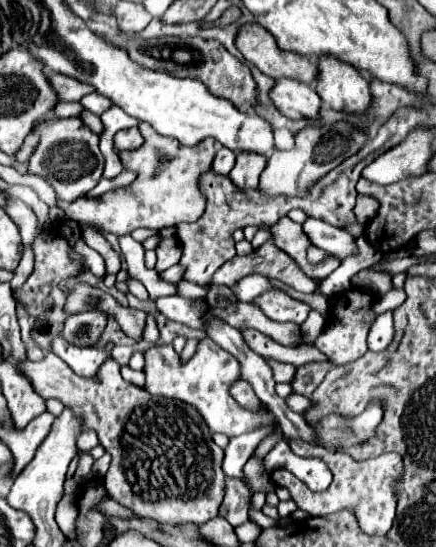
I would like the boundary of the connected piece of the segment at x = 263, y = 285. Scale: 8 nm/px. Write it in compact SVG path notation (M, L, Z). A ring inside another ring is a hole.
M251 274L247 278L241 278L237 284L233 287L232 291L238 301L251 302L255 296L263 294L265 290L269 290L271 284L265 276L261 274Z

